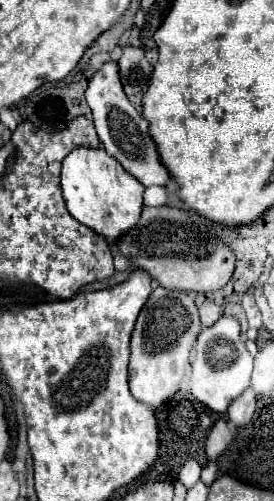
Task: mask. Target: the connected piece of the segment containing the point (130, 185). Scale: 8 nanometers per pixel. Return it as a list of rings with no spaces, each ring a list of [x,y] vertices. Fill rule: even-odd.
[[[77,147],[63,161],[61,171],[61,189],[69,213],[85,227],[97,231],[111,245],[121,239],[121,233],[127,233],[137,223],[137,217],[143,209],[143,191],[145,187],[131,177],[111,155],[101,147],[87,149]]]

